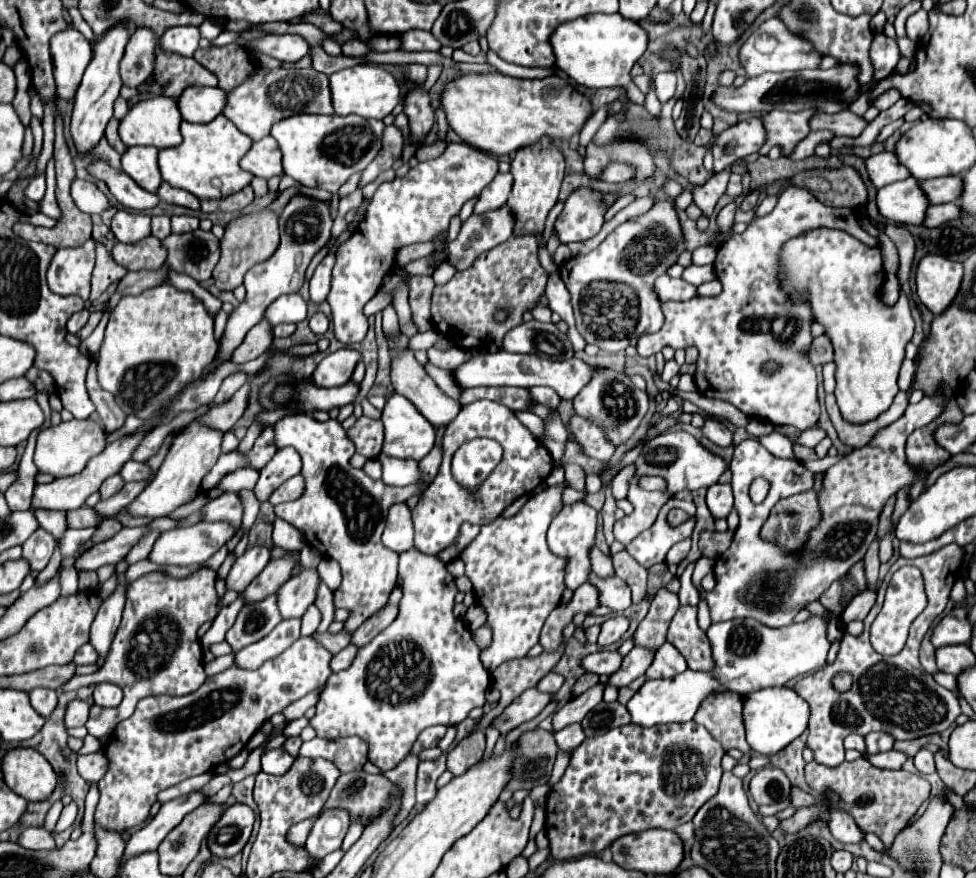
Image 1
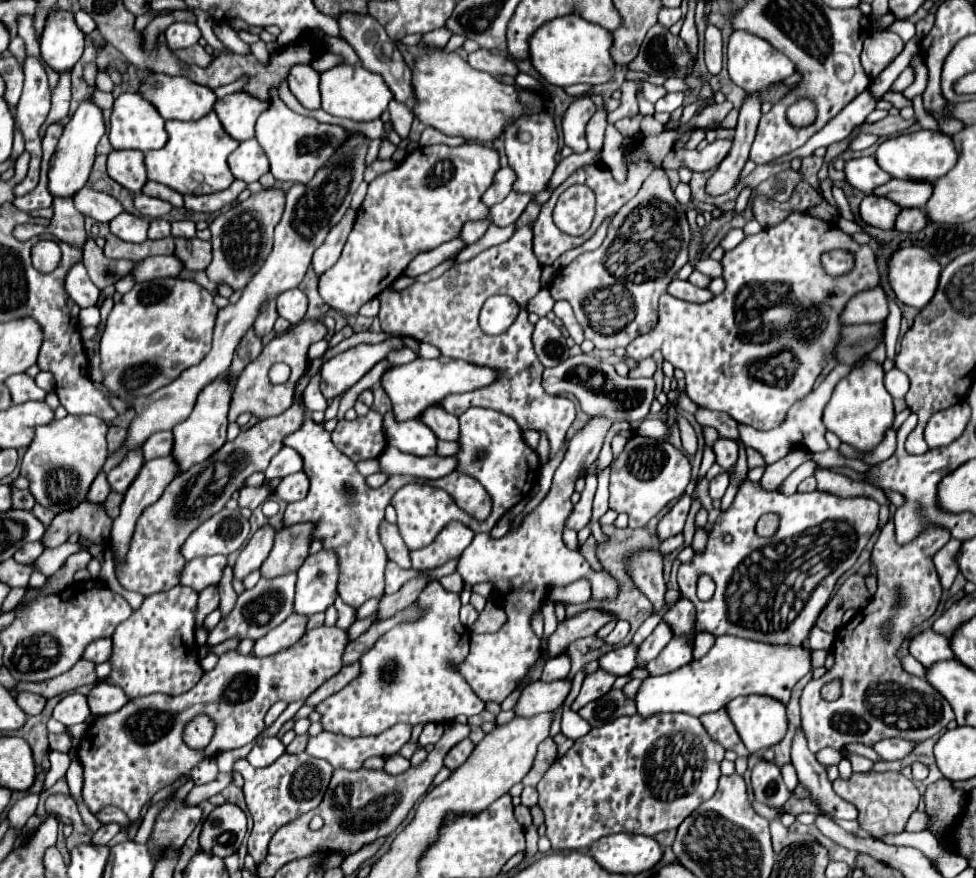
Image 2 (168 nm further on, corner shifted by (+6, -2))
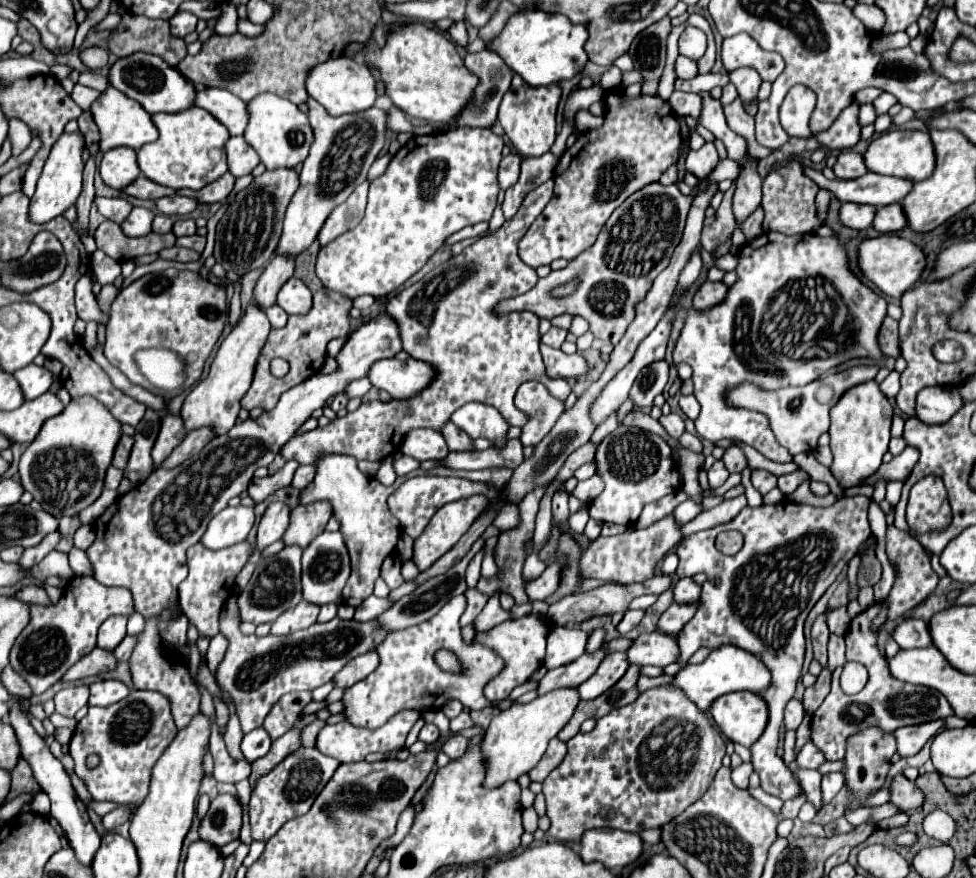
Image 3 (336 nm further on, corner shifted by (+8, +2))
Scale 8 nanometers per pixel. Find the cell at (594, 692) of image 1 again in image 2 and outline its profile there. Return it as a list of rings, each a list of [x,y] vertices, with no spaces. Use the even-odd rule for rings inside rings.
[[[598,669],[598,671],[586,675],[586,679],[584,679],[584,683],[582,683],[582,689],[580,689],[580,695],[578,695],[578,699],[574,701],[572,709],[578,711],[578,709],[584,707],[586,703],[590,703],[590,701],[594,701],[594,699],[600,699],[602,695],[606,695],[606,693],[612,689],[614,681],[616,681],[616,675],[614,675],[614,673],[606,673],[604,669]]]

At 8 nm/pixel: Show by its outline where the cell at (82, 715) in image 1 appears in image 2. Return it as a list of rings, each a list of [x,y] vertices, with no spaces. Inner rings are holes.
[[[68,693],[56,707],[54,707],[54,717],[64,723],[64,725],[76,725],[82,723],[90,715],[86,697],[82,693]]]

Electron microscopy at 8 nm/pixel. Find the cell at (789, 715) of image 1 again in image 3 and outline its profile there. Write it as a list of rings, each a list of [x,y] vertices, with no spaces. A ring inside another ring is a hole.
[[[736,691],[716,699],[710,705],[710,713],[722,733],[744,747],[756,743],[768,725],[766,701],[748,691]]]

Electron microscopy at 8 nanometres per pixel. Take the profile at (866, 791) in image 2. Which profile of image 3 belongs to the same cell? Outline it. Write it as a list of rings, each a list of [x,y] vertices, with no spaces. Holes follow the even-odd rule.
[[[902,773],[896,775],[890,783],[890,803],[896,805],[900,811],[914,811],[922,805],[924,795],[920,793],[920,789],[908,781]]]

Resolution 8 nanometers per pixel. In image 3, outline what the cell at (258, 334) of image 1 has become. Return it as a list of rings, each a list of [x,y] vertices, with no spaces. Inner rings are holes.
[[[274,257],[264,273],[260,275],[256,287],[254,287],[254,301],[256,305],[266,311],[276,303],[276,295],[280,287],[294,275],[294,261],[280,261],[280,257]]]

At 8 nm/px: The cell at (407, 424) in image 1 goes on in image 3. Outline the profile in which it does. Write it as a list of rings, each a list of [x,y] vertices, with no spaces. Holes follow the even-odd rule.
[[[410,429],[404,435],[400,449],[404,455],[410,455],[418,461],[442,459],[448,453],[446,441],[444,441],[442,433],[436,429]]]

